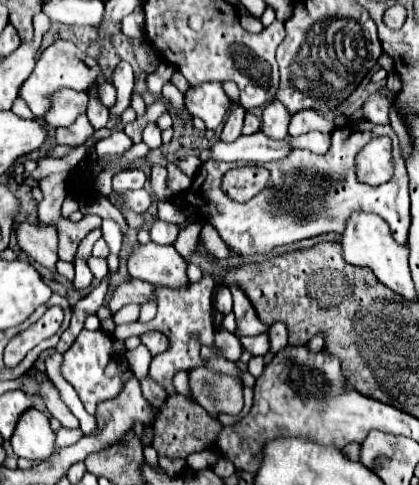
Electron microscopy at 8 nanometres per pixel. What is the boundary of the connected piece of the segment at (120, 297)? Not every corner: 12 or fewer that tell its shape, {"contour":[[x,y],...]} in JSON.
{"contour":[[130,278],[114,288],[108,308],[154,300],[154,286]]}

